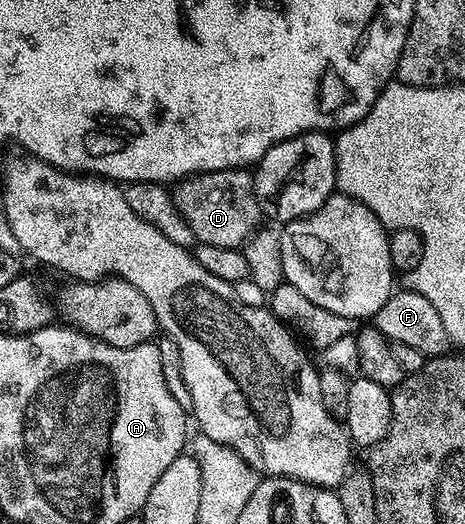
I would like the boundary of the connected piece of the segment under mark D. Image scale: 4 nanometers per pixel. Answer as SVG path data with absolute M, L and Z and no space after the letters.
M227 168L217 172L201 172L195 176L189 176L175 185L174 195L180 213L186 218L186 222L190 222L190 230L194 230L199 243L243 249L248 239L261 227L260 203L254 190L253 173L248 168Z

